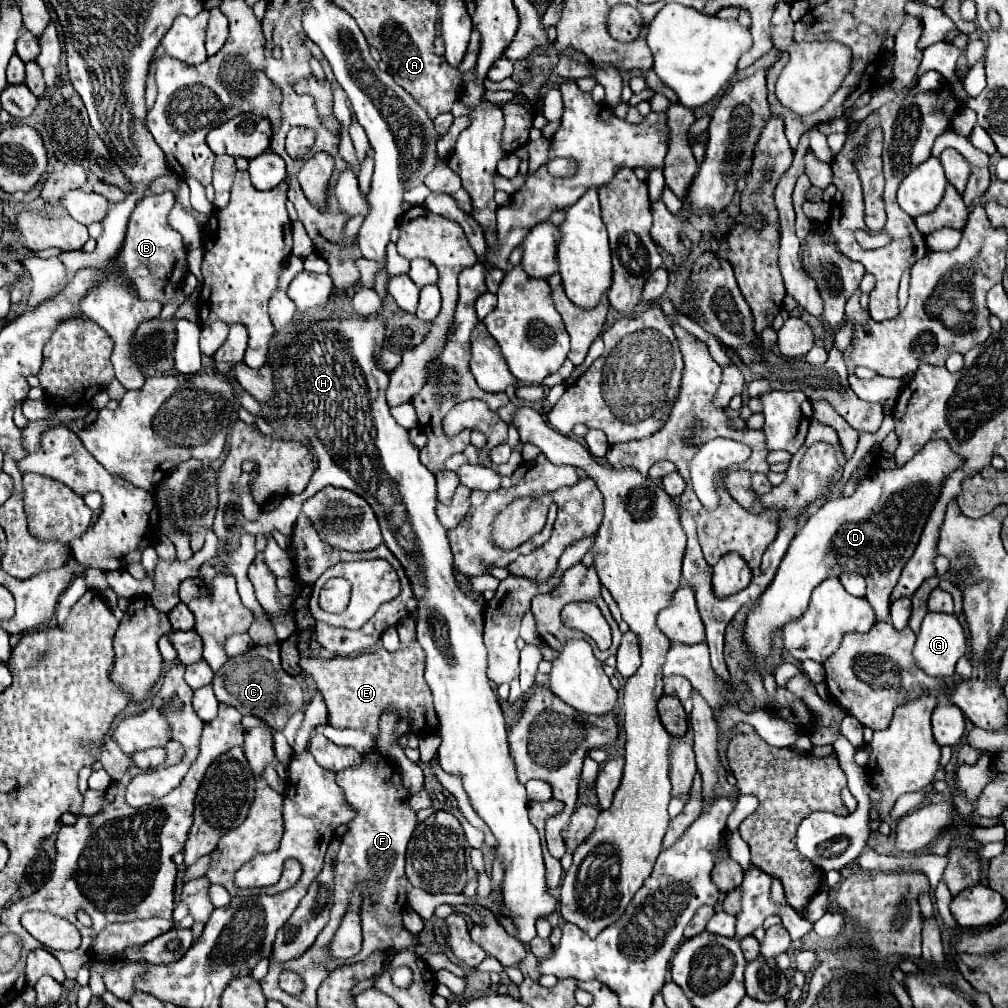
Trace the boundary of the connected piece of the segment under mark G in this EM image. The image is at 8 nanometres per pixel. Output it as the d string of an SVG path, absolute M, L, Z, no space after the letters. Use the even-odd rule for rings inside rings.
M939 587L933 589L929 595L927 607L929 607L929 613L925 615L921 631L917 633L913 657L927 675L951 677L955 673L955 665L957 665L959 657L963 657L967 651L967 639L965 639L963 625L955 615L949 615L949 613L953 613L953 599L947 591L939 589ZM931 611L941 611L941 613L931 613Z

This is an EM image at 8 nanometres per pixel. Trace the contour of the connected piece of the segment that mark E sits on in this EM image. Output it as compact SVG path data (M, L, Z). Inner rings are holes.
M419 643L401 647L395 653L383 647L373 653L355 657L301 657L301 667L313 675L329 711L329 723L341 729L365 729L371 735L377 733L379 715L385 707L395 707L401 717L411 717L411 729L417 737L437 731L437 715L433 711L433 699L429 685L425 683L425 653Z

